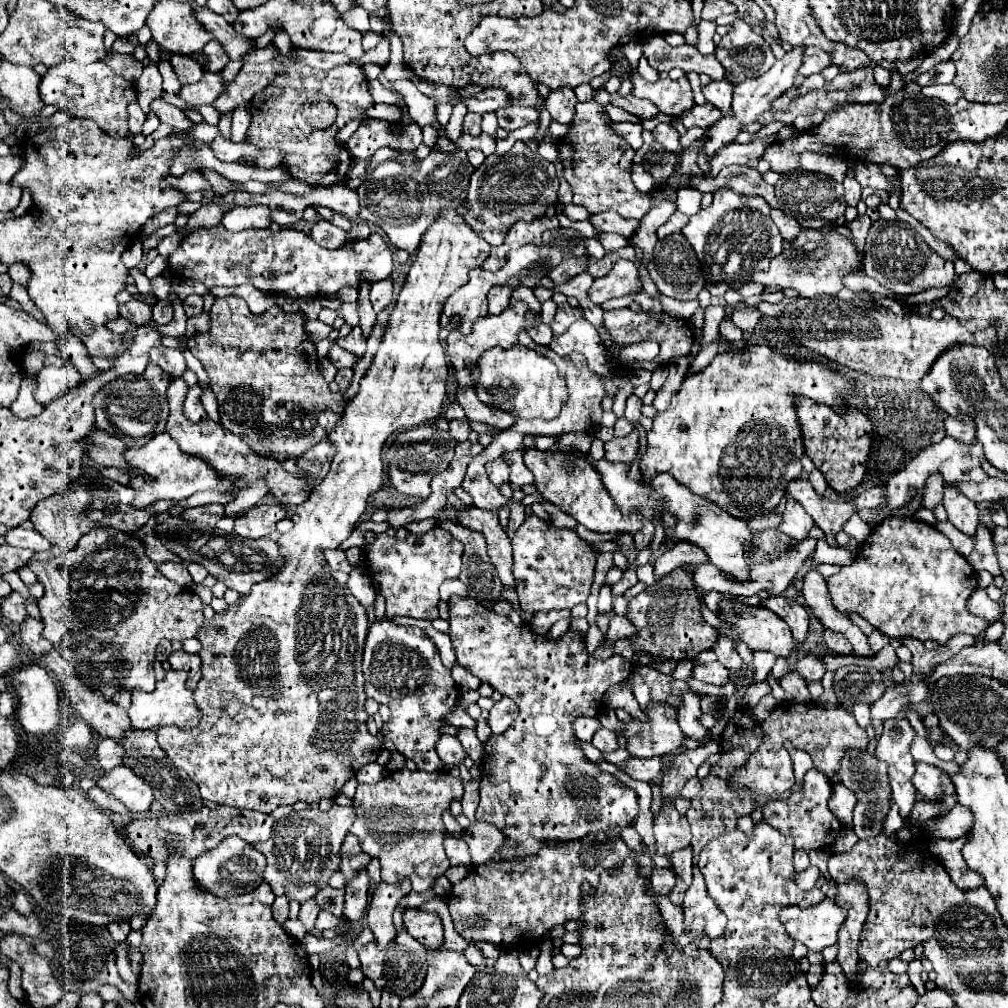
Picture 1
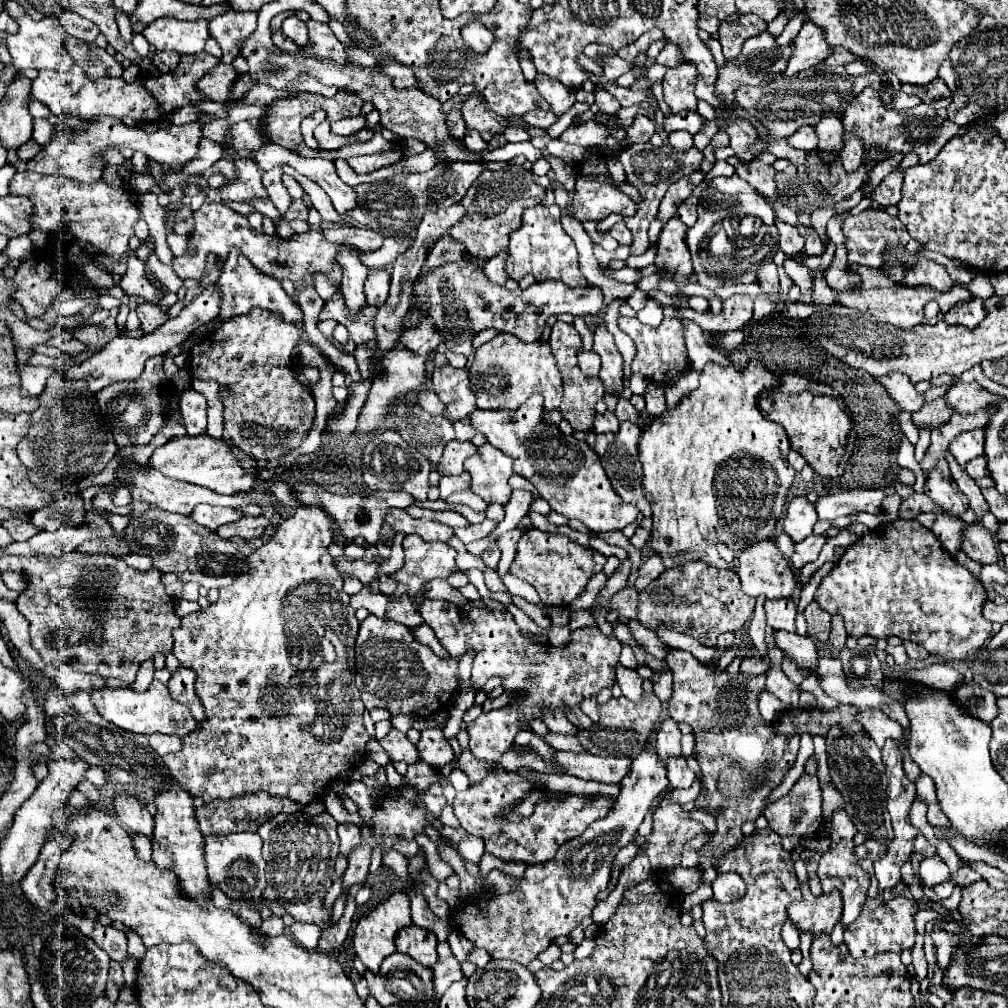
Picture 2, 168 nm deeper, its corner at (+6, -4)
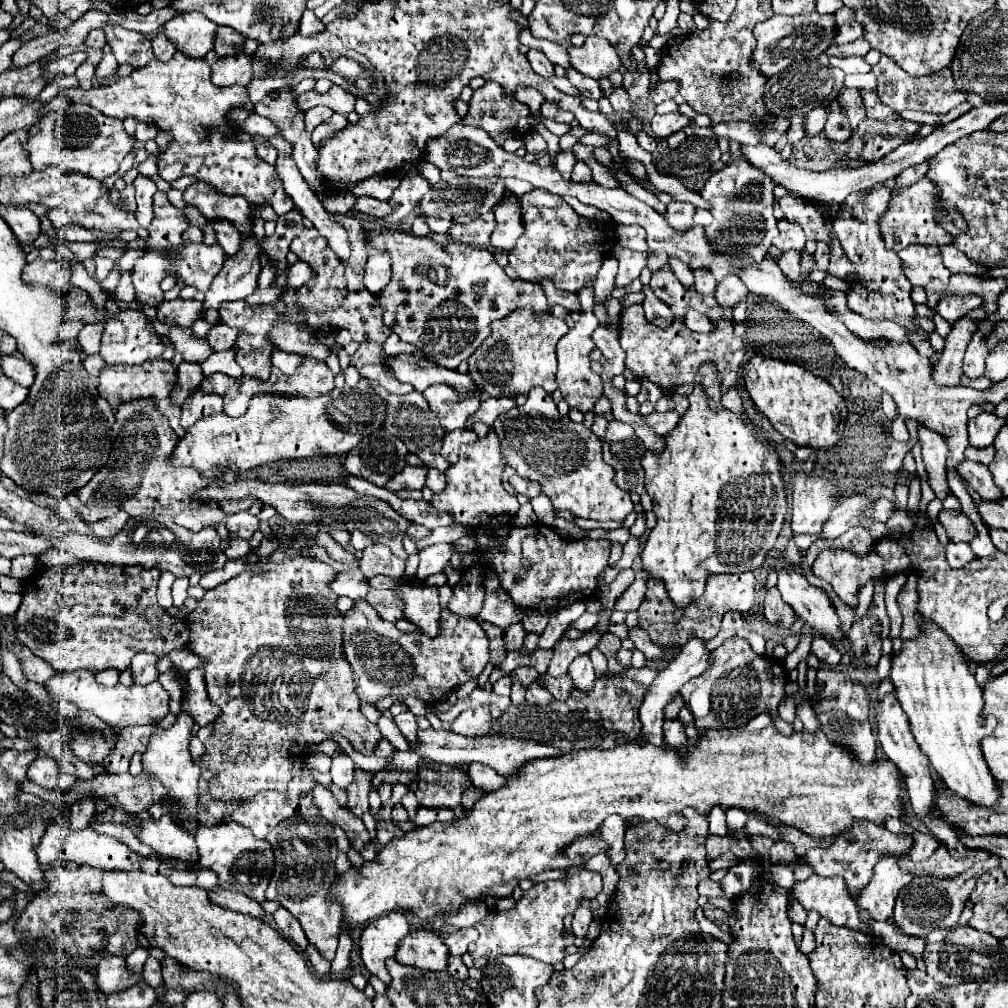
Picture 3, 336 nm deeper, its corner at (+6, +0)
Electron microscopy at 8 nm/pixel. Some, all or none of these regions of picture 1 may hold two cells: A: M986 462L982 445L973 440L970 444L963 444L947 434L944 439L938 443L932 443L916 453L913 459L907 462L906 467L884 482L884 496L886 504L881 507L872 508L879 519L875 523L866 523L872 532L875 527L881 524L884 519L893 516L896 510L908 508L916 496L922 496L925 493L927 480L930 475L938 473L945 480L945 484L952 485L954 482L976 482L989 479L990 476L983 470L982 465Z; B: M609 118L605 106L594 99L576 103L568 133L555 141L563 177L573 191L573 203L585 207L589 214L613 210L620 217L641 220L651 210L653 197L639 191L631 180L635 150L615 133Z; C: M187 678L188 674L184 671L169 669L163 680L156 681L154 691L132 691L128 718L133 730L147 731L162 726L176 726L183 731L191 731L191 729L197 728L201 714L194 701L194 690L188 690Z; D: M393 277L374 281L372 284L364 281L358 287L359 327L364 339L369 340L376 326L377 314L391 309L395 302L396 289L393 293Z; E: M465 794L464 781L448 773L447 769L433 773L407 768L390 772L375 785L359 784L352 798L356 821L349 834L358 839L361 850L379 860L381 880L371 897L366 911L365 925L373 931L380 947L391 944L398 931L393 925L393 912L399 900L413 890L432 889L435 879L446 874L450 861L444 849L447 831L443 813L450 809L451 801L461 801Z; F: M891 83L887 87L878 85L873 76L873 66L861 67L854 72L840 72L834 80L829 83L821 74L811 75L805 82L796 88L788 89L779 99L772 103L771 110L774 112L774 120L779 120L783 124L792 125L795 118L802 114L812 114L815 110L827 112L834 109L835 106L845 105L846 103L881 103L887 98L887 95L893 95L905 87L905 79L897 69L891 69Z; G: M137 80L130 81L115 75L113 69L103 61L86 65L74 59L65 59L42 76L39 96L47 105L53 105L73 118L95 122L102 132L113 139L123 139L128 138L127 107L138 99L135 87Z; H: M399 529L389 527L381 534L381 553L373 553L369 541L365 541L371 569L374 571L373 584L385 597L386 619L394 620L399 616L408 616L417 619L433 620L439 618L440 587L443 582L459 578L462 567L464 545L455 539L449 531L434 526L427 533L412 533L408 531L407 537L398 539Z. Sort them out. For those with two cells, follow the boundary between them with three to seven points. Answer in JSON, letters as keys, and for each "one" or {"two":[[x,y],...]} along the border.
{"A":"one","B":"one","C":"one","D":{"two":[[370,284],[368,296],[376,314]]},"E":{"two":[[382,881],[393,882],[403,876],[409,881],[412,889]]},"F":"one","G":"one","H":"one"}

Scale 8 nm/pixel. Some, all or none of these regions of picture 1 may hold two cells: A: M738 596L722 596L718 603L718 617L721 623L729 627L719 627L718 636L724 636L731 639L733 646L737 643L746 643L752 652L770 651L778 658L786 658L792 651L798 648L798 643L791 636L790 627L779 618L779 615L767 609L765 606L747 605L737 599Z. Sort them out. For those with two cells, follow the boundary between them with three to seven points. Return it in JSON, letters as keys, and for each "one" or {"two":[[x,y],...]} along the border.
{"A":"one"}

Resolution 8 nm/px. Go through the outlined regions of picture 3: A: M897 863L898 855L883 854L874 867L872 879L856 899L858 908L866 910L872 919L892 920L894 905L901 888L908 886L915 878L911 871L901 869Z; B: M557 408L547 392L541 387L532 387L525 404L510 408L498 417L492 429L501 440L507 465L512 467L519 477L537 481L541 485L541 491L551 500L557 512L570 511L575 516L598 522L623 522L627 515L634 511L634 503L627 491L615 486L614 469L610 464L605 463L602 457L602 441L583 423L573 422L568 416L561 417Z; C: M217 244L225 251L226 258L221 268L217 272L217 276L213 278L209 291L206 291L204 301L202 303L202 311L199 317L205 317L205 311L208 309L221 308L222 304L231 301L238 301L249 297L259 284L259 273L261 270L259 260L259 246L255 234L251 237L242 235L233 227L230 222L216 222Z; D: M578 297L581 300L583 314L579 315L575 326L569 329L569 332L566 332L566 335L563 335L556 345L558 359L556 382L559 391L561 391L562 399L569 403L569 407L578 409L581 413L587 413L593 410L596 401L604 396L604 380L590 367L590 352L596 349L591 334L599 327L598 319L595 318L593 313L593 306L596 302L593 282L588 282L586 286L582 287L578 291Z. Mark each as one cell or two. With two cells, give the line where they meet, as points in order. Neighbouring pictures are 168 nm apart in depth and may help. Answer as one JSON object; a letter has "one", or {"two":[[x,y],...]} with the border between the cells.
{"A":"one","B":"one","C":{"two":[[242,235],[242,248],[235,255],[226,256]]},"D":"one"}

